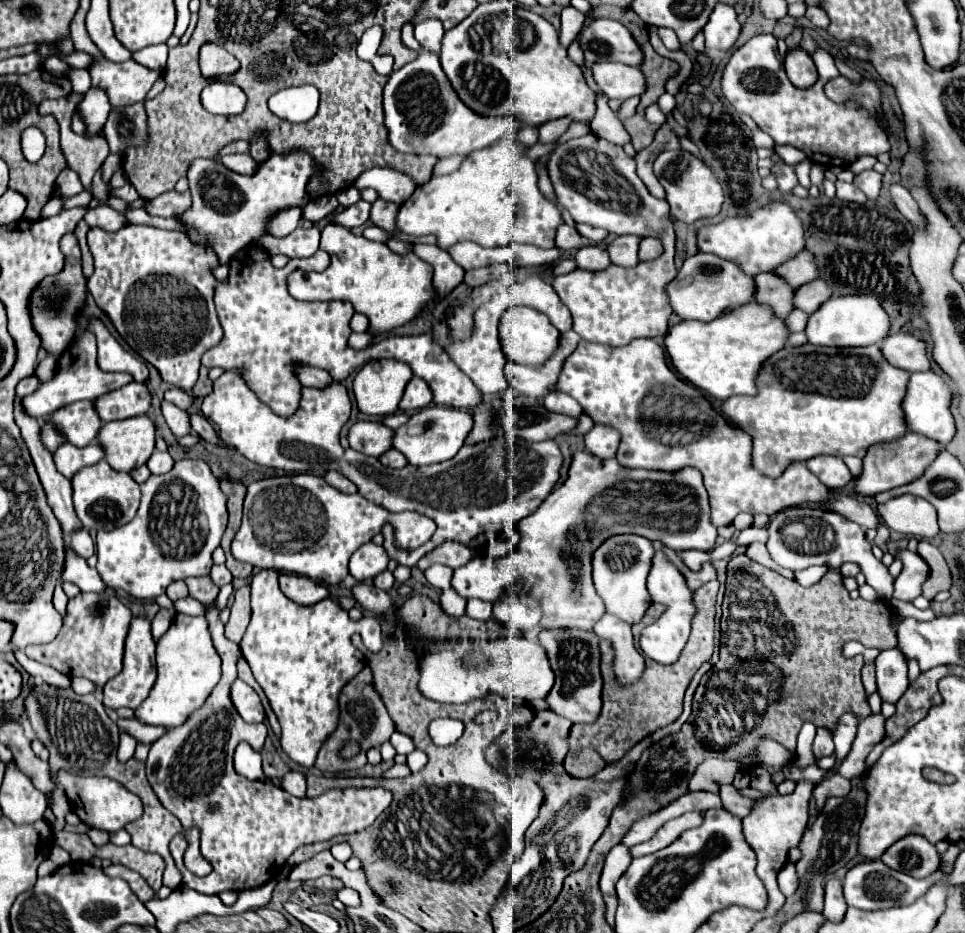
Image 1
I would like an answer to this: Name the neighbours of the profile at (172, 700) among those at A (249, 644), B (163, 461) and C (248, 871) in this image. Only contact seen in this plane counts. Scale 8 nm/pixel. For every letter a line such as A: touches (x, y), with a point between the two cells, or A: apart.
A: apart
B: apart
C: touches (217, 681)

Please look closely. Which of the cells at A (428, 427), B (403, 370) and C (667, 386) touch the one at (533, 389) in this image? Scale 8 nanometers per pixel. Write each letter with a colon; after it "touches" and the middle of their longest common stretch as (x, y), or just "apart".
A: apart
B: apart
C: touches (565, 361)

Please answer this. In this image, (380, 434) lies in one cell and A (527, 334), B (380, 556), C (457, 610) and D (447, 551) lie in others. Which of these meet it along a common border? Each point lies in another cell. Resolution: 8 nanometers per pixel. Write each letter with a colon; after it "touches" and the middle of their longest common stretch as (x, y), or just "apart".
A: apart
B: apart
C: apart
D: apart

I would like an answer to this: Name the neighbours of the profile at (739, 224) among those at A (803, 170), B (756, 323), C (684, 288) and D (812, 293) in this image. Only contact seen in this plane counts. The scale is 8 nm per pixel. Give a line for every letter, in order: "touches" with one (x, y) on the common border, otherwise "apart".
A: apart
B: apart
C: touches (727, 260)
D: apart

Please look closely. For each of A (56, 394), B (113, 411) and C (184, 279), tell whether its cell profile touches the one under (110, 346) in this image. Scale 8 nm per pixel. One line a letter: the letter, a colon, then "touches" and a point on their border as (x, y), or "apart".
A: touches (97, 361)
B: touches (138, 382)
C: touches (137, 354)

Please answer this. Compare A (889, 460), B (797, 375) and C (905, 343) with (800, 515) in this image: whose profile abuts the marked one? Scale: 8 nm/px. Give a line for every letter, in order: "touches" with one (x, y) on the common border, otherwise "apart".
A: apart
B: apart
C: apart

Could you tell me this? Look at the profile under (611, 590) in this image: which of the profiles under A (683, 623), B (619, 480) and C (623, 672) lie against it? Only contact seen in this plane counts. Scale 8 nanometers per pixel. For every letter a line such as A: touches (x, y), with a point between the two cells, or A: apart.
A: touches (647, 577)
B: touches (597, 549)
C: touches (619, 618)

